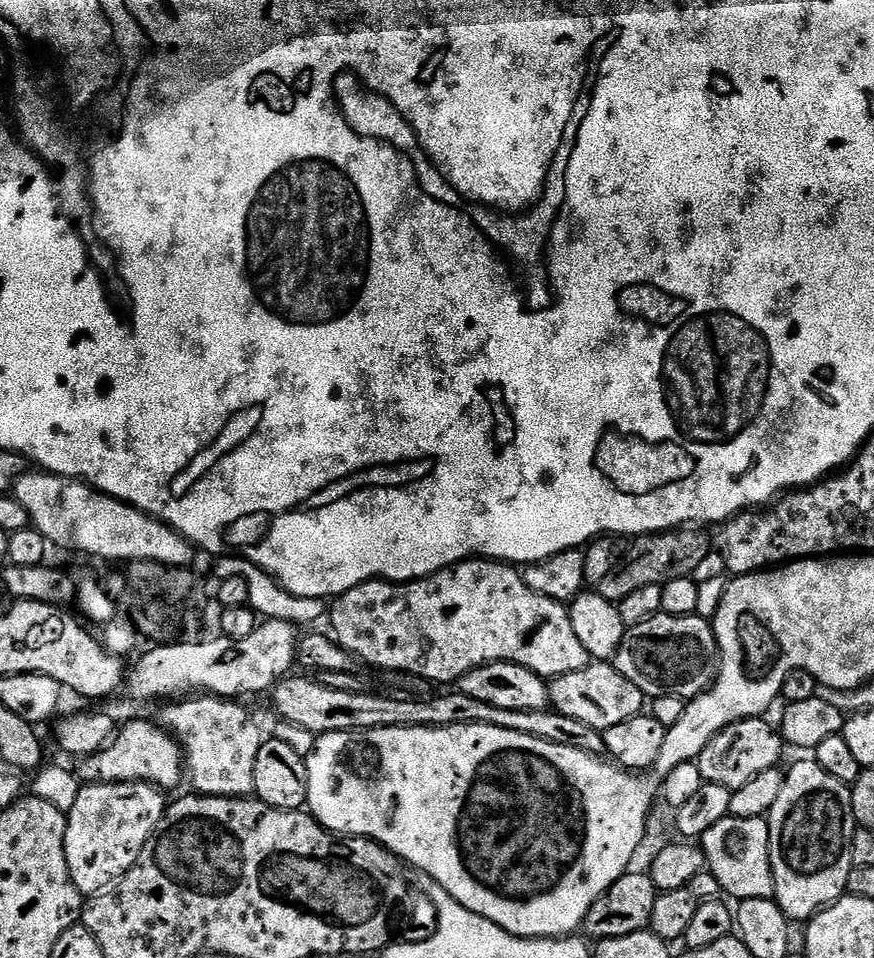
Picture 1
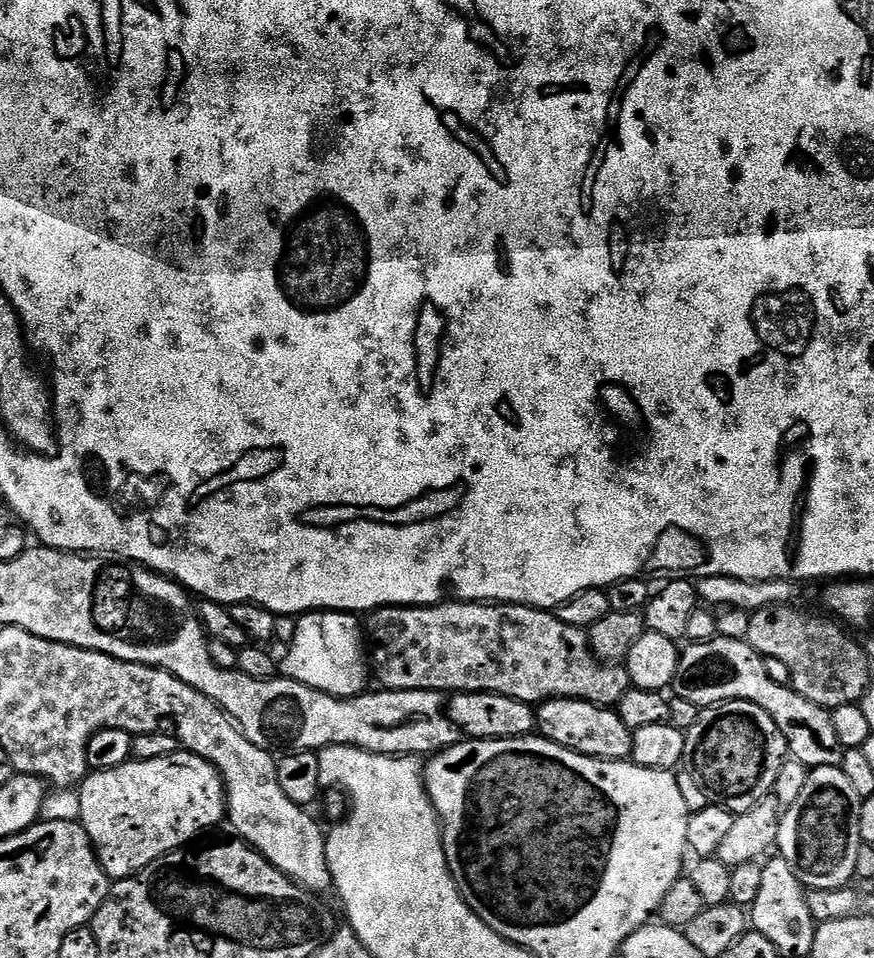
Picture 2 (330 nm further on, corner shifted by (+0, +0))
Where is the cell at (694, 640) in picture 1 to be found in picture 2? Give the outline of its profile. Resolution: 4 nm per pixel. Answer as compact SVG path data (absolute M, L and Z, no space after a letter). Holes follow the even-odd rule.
M717 634L713 640L689 643L687 647L685 652L683 649L679 653L676 673L670 685L672 696L682 698L701 710L725 704L728 700L754 702L754 706L762 706L762 710L774 718L774 726L778 726L791 759L802 762L809 770L841 763L842 749L838 736L834 734L831 711L802 698L788 684L772 682L763 670L765 657L754 651L747 639L731 640Z

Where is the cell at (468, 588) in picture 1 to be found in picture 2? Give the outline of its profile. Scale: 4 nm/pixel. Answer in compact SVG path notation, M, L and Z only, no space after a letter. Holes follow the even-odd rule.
M445 602L431 606L377 608L367 620L366 636L369 641L372 639L370 668L374 676L380 679L379 687L390 692L489 692L533 706L557 698L615 706L625 694L625 689L620 688L620 680L612 669L615 667L600 661L592 652L587 631L566 626L566 622L543 608L495 602Z

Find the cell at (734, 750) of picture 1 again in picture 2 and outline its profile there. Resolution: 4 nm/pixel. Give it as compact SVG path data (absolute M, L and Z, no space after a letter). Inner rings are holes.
M728 700L725 704L716 704L705 708L700 717L684 732L683 767L688 767L692 775L691 783L700 791L709 805L725 808L728 812L739 814L751 812L764 795L771 793L776 787L776 779L780 773L780 765L786 759L784 739L780 737L778 726L774 726L774 718L762 710L762 706L754 706L754 702Z

